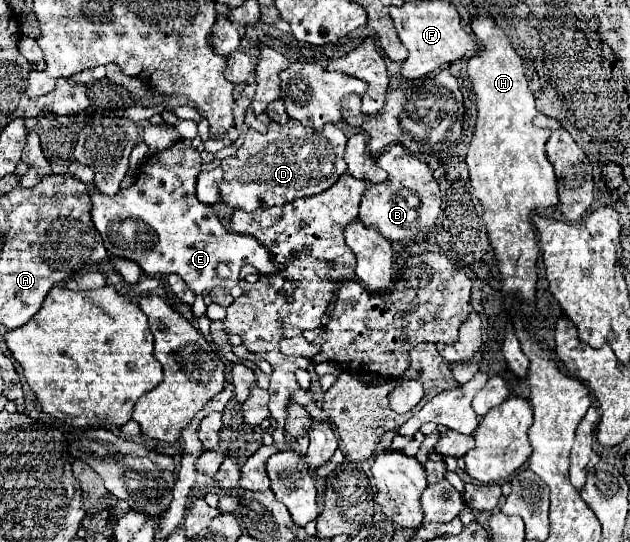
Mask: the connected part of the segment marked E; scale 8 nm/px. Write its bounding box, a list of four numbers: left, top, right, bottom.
[89,139,277,295]

